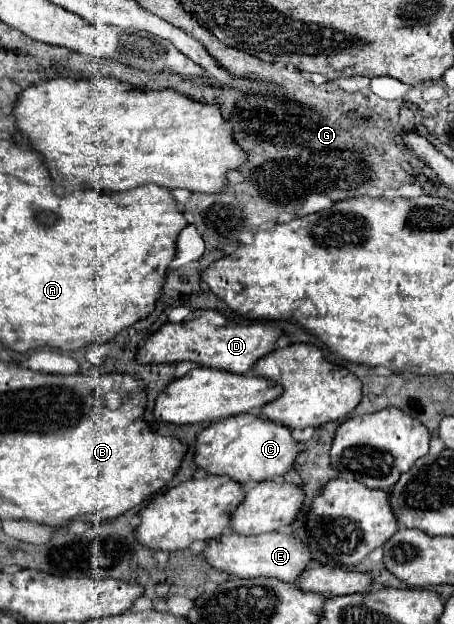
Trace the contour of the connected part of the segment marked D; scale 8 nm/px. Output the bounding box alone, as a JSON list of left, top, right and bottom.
[136,311,282,373]

